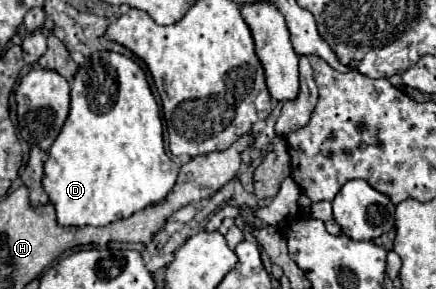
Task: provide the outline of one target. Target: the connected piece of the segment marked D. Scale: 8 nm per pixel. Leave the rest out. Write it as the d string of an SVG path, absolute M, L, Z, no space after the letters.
M109 50L91 54L91 58L87 60L87 64L79 68L79 72L75 74L75 78L71 82L71 112L69 112L67 122L63 124L63 130L55 138L53 146L49 148L45 170L43 170L43 176L45 176L43 178L43 190L47 192L49 202L55 206L57 224L59 226L105 226L105 224L111 224L115 220L127 218L127 216L139 212L141 208L145 208L145 206L149 206L153 202L163 200L167 196L167 192L173 188L173 184L177 180L177 174L179 174L179 166L173 164L171 158L165 154L165 146L163 146L163 124L161 124L161 116L159 116L159 106L157 106L155 96L151 94L147 76L141 70L141 66L137 62L133 62L131 58L127 58L123 54L109 52Z

